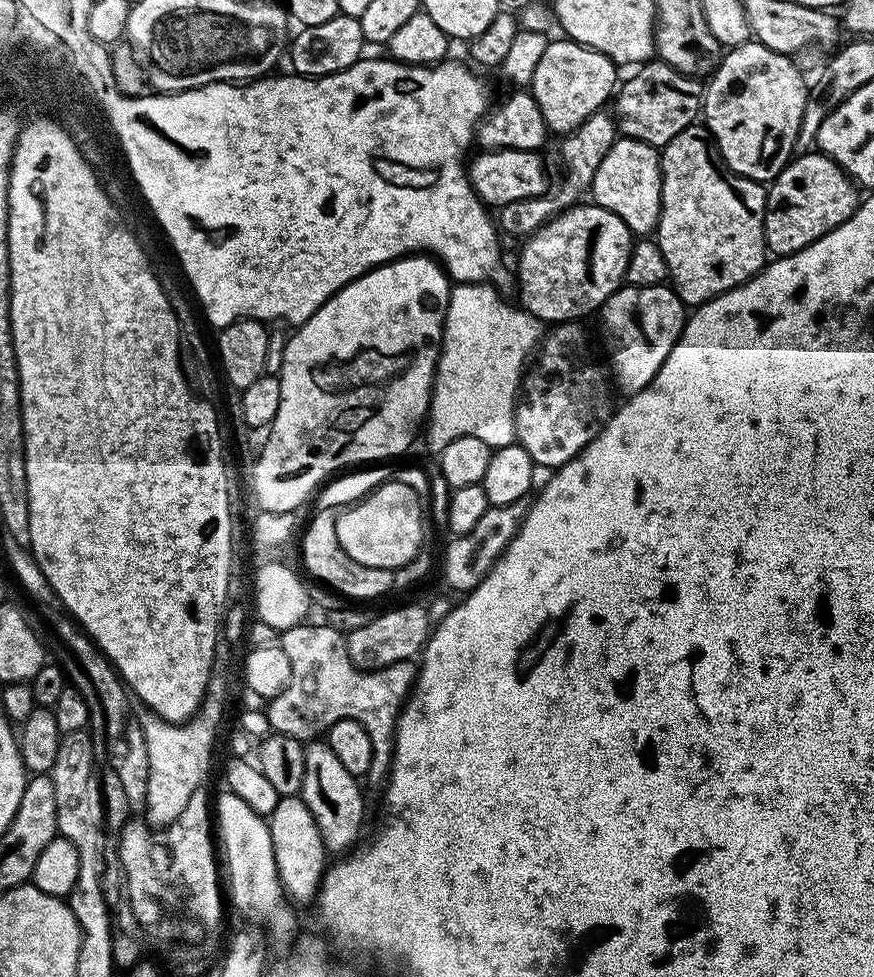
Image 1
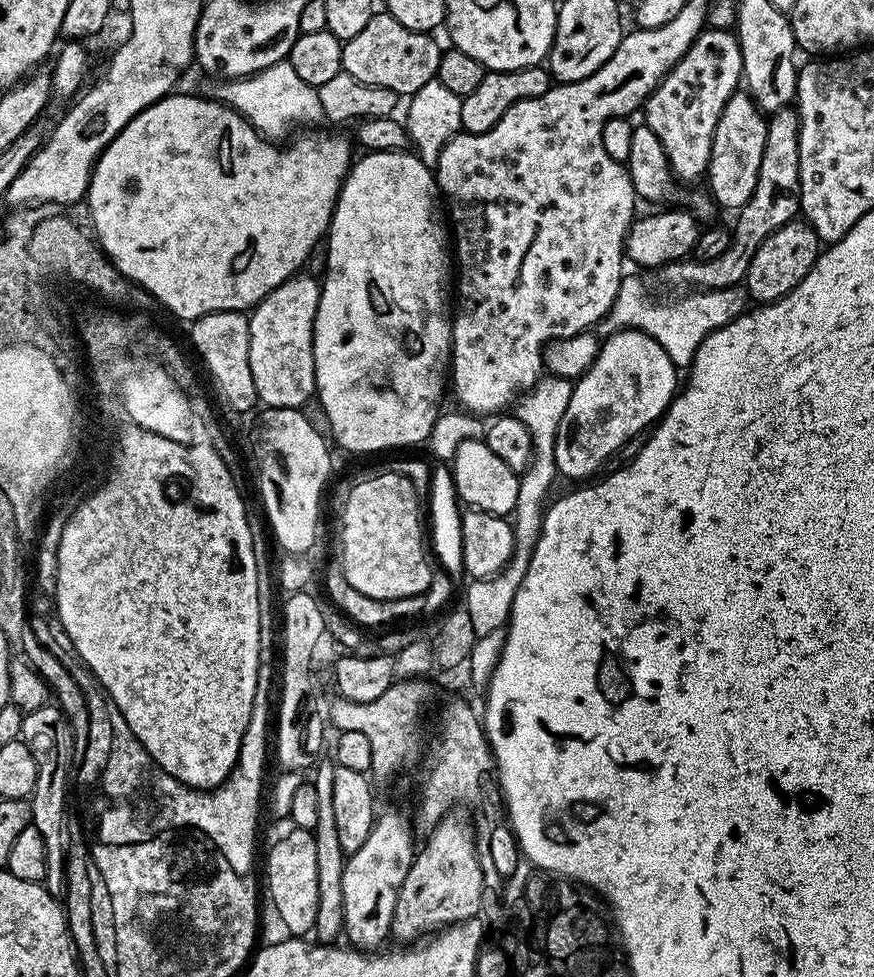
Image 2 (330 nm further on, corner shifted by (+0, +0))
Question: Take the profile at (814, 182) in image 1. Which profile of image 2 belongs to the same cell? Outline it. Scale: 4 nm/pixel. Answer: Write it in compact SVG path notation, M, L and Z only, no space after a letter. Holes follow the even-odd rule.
M793 222L774 230L766 241L758 246L758 251L751 258L748 274L746 277L746 289L749 297L756 302L771 302L780 300L790 290L794 290L806 278L806 274L816 264L822 251L822 242L816 236L816 232L806 222Z

